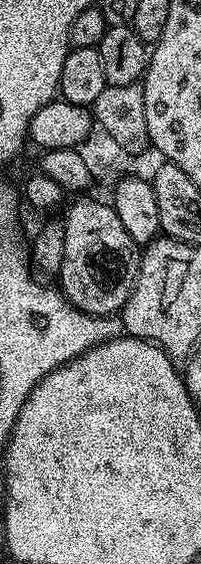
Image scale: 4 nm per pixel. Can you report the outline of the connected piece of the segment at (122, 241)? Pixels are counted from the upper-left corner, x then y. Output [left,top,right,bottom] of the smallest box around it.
[57,201,140,317]

